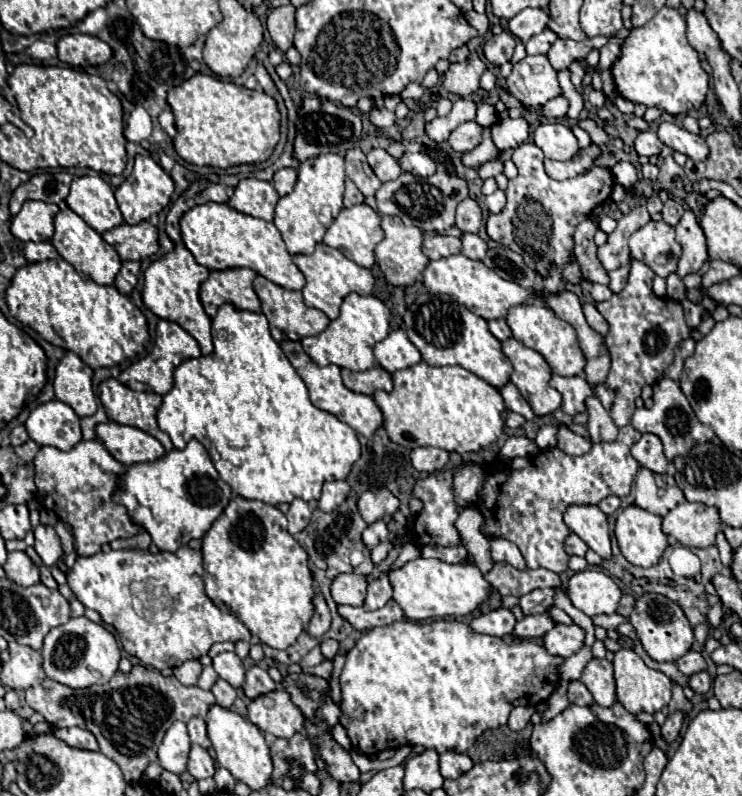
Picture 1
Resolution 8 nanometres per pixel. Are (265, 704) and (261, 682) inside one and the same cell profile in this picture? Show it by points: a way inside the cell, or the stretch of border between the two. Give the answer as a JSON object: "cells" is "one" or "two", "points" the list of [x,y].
{"cells":"two","points":[[249,700],[256,699],[256,697],[260,697],[260,695],[268,694],[270,693],[270,691],[275,691],[279,686]]}

